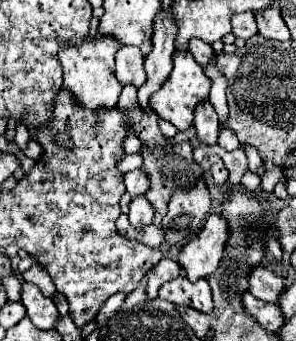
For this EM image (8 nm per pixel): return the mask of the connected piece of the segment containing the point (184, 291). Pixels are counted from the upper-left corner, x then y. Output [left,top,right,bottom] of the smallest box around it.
[159,271,213,313]

